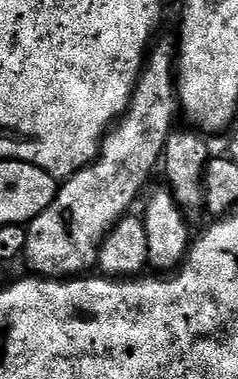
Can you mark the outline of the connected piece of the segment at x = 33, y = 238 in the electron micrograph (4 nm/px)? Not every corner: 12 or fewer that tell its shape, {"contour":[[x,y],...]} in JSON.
{"contour":[[176,48],[149,49],[98,156],[26,228],[35,277],[77,278],[175,131]]}

